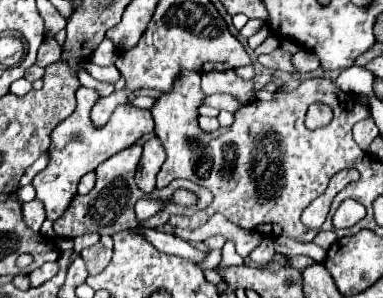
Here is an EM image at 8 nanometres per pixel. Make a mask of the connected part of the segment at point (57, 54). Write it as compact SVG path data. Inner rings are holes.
M45 38L45 42L41 44L39 48L39 54L37 54L37 66L49 66L53 62L57 62L61 58L61 48L59 44L53 40L53 38Z

